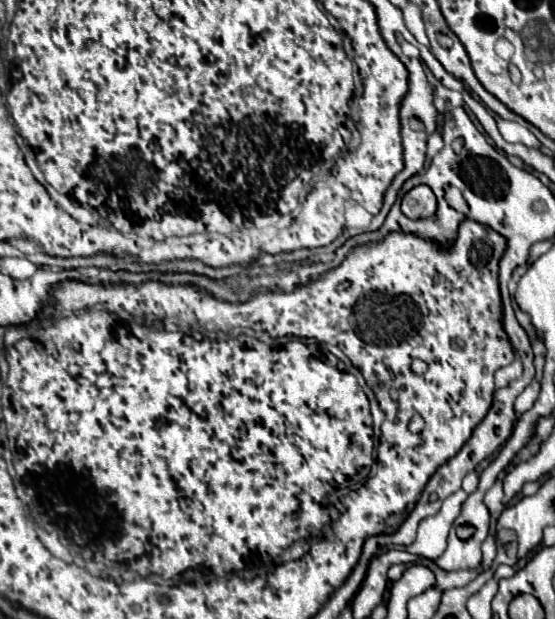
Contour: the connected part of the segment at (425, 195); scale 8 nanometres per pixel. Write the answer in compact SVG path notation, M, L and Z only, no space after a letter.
M415 186L401 200L401 212L407 218L431 218L437 212L437 200L429 186Z

